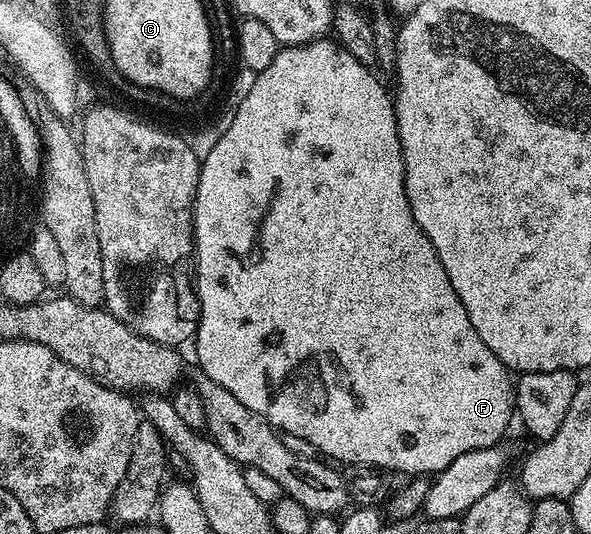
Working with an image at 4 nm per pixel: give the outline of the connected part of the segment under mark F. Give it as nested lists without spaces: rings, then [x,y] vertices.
[[[332,39],[280,47],[270,65],[257,72],[254,88],[236,108],[234,123],[230,123],[226,135],[201,160],[196,202],[192,205],[194,284],[196,298],[200,300],[200,321],[194,338],[196,361],[200,364],[199,372],[226,387],[238,403],[246,403],[250,411],[267,419],[273,429],[306,439],[317,454],[341,466],[435,475],[450,467],[458,455],[466,455],[466,451],[501,444],[500,436],[507,431],[512,417],[514,421],[514,381],[498,355],[474,331],[458,291],[450,287],[450,275],[446,275],[442,259],[438,259],[430,239],[414,219],[404,186],[394,97],[389,86],[387,89],[372,71]]]

